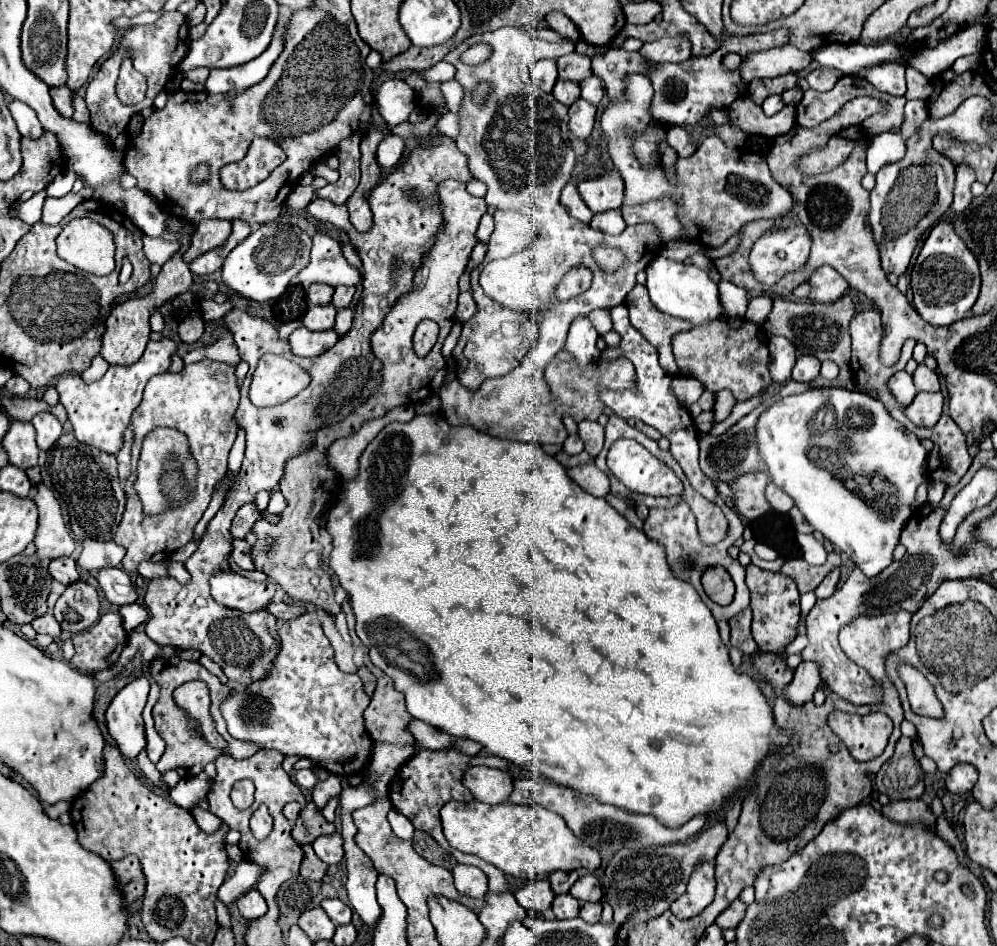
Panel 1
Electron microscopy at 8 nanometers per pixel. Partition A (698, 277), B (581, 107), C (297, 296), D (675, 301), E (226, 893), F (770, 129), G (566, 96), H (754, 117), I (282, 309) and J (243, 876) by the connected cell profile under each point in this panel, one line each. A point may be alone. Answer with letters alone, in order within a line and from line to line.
A D
B
C I
E J
F H
G

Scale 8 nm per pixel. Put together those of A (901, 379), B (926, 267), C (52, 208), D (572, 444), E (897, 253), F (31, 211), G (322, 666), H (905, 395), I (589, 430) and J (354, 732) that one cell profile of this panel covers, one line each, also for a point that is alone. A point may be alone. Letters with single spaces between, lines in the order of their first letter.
A H
B
C
D
E
F
G J
I

